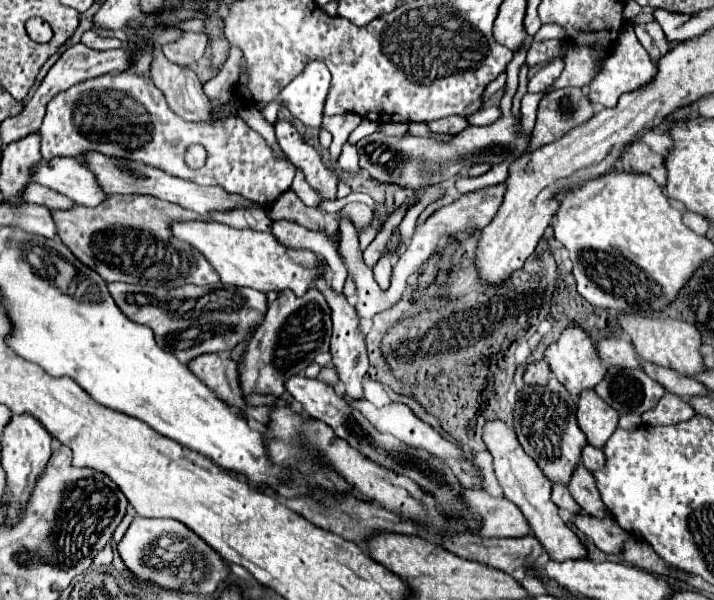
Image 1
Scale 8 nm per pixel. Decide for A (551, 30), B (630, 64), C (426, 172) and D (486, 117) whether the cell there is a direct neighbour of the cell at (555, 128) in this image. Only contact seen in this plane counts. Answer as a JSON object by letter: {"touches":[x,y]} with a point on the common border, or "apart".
{"A":"apart","B":{"touches":[589,100]},"C":{"touches":[529,142]},"D":"apart"}

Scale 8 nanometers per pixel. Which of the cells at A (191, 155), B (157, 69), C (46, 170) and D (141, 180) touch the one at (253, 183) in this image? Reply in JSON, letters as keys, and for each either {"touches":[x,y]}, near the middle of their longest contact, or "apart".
{"A":{"touches":[199,165]},"B":{"touches":[170,108]},"C":{"touches":[60,156]},"D":{"touches":[168,174]}}

